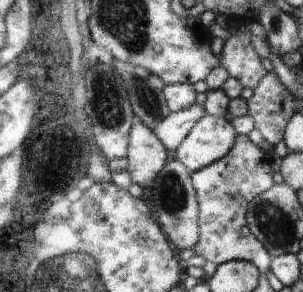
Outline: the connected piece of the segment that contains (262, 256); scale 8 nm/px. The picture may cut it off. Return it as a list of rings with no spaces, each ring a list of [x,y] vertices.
[[[239,135],[238,143],[229,156],[210,167],[193,173],[201,206],[202,239],[196,254],[218,265],[232,260],[251,261],[259,267],[262,276],[272,271],[274,256],[266,245],[251,230],[247,215],[251,202],[264,192],[271,190],[277,183],[271,166],[271,152],[257,146],[247,135]]]

